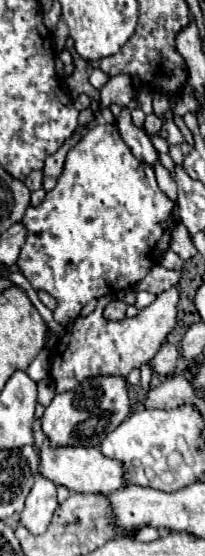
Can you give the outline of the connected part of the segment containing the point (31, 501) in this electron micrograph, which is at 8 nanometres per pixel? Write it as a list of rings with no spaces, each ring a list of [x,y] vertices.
[[[36,475],[34,487],[30,489],[26,497],[26,507],[22,511],[20,523],[34,535],[40,535],[46,531],[54,509],[58,507],[56,501],[56,485],[42,475]]]

